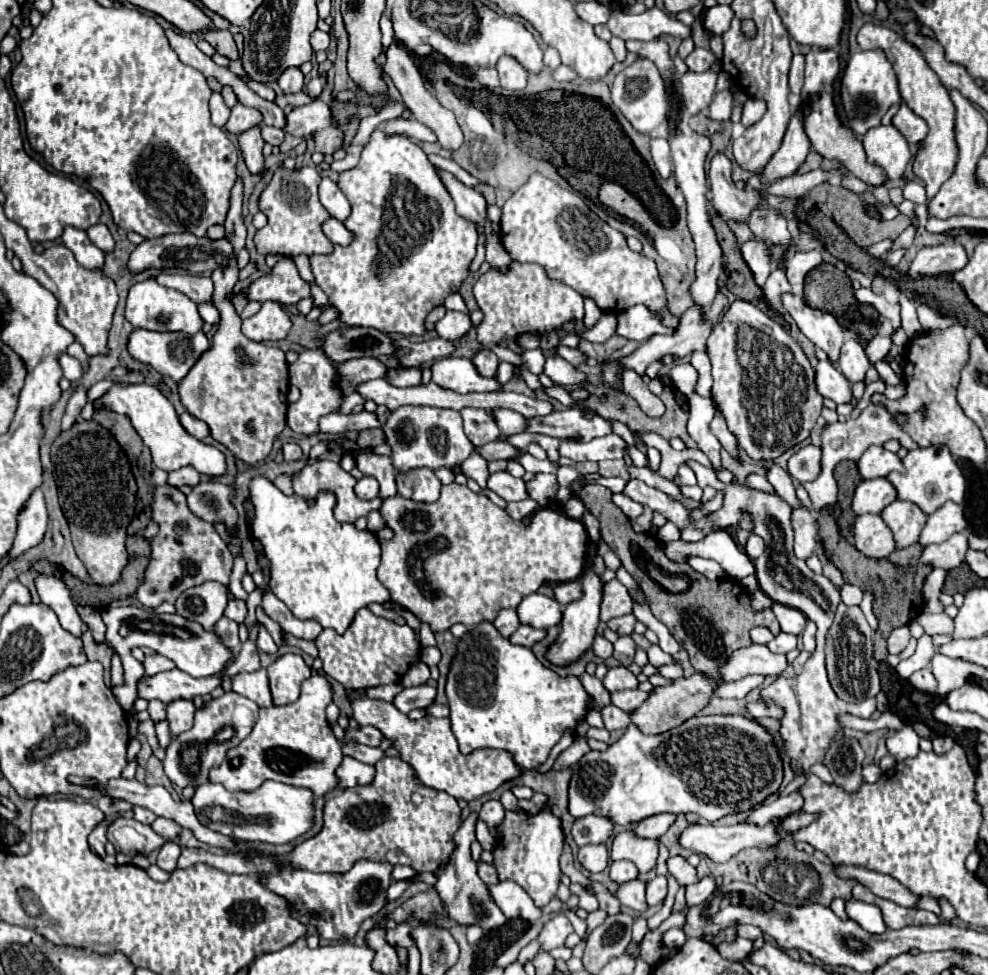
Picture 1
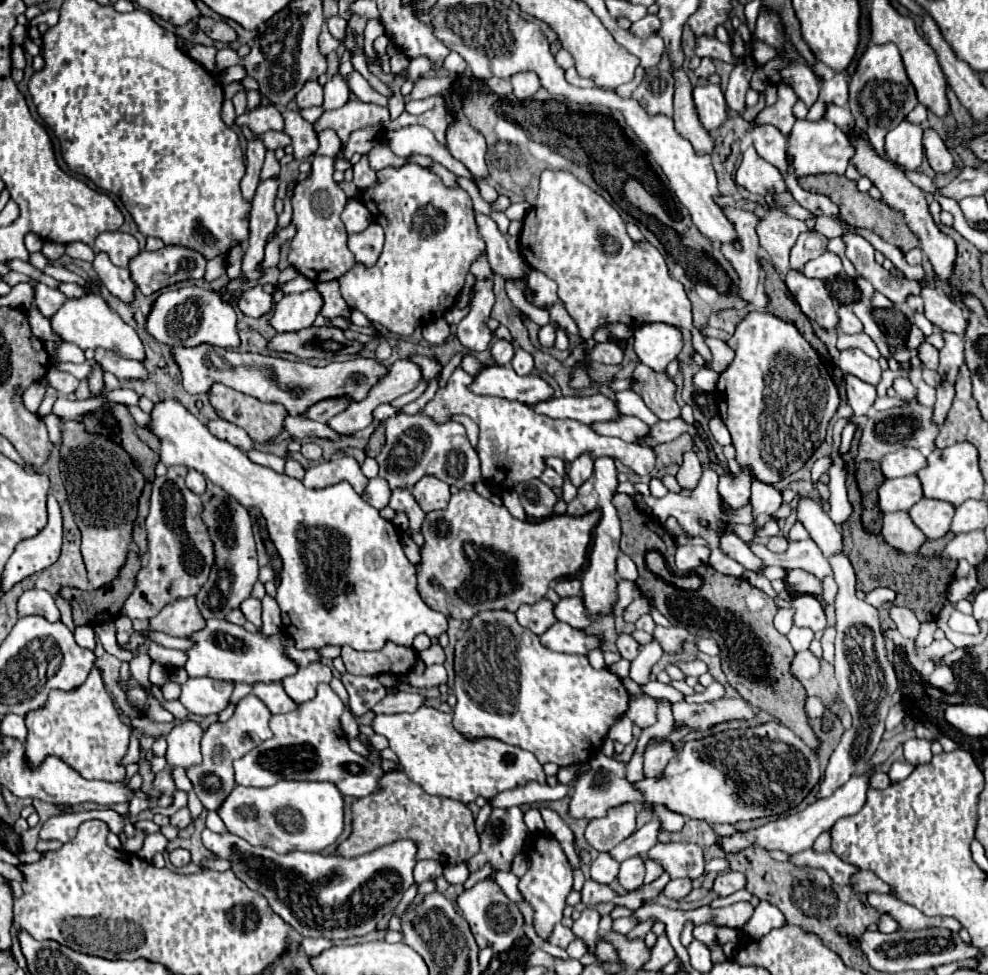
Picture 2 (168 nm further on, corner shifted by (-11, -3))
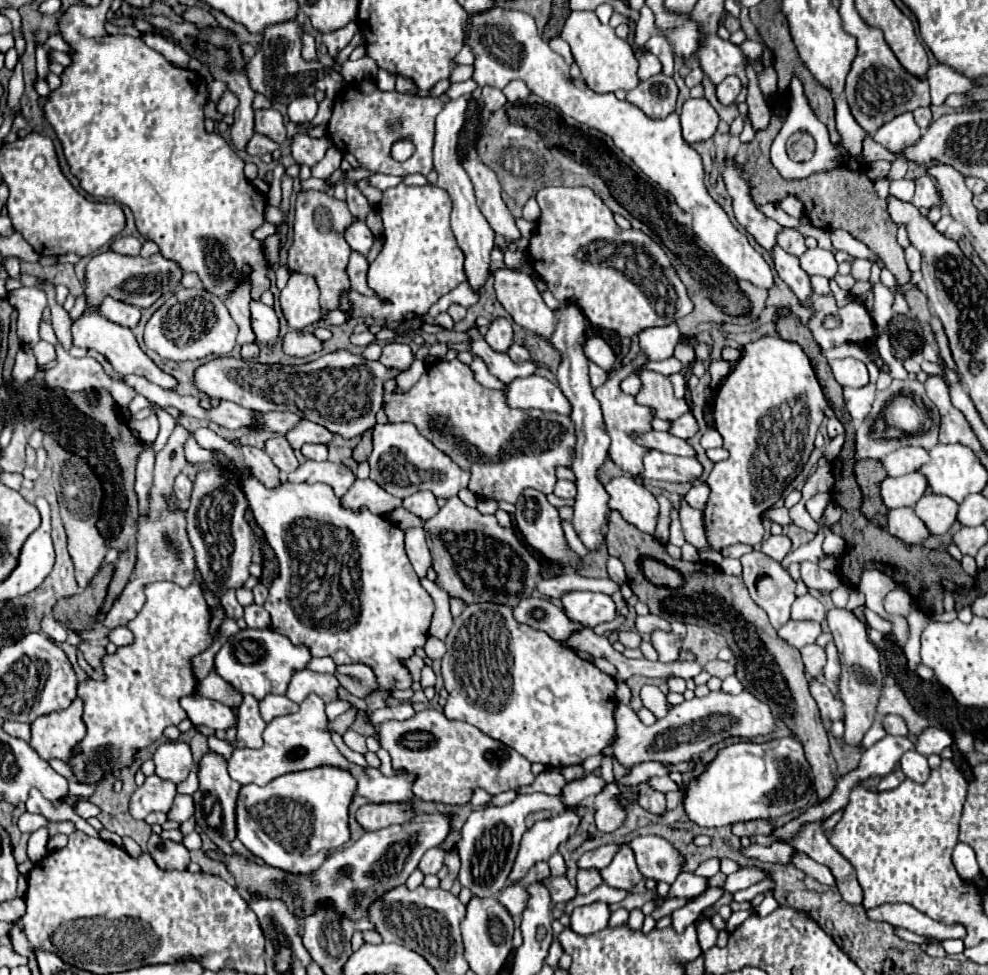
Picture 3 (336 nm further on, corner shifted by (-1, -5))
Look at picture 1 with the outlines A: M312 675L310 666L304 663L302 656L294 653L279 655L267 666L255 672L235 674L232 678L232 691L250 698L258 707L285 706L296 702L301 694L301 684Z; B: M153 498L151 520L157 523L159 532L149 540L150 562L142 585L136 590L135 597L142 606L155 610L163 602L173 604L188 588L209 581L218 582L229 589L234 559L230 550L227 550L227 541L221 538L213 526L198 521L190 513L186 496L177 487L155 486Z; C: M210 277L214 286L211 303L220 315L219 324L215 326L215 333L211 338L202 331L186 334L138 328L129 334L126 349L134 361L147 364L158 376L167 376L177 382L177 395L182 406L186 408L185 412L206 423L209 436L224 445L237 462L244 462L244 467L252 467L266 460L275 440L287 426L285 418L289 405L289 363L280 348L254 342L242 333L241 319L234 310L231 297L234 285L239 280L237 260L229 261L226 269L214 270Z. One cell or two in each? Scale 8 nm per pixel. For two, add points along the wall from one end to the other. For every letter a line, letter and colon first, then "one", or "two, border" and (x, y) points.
A: two, border (267, 669), (268, 687), (273, 704)
B: one
C: two, border (210, 338), (209, 345), (179, 382)

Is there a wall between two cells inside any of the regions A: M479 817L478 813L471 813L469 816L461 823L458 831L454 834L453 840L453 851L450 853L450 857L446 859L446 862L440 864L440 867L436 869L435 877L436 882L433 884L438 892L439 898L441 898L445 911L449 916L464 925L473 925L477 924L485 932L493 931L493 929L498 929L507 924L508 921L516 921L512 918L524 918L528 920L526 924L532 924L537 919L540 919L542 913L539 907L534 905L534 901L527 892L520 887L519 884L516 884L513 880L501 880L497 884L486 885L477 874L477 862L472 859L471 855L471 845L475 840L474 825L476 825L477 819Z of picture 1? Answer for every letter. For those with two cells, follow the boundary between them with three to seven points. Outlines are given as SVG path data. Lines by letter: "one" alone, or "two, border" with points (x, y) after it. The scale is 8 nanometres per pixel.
A: two, border (487, 885), (486, 889), (489, 897), (508, 920)

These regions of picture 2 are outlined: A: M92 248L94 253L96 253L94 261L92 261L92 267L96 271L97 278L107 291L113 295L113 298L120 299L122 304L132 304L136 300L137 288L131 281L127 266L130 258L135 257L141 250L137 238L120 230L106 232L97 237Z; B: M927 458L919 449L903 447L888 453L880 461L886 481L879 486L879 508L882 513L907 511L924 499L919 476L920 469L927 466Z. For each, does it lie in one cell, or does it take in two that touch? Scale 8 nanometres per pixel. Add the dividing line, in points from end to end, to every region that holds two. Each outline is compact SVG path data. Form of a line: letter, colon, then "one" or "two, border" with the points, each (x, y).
A: two, border (96, 253), (103, 252), (112, 262), (126, 268)
B: two, border (915, 474), (906, 474), (886, 479)

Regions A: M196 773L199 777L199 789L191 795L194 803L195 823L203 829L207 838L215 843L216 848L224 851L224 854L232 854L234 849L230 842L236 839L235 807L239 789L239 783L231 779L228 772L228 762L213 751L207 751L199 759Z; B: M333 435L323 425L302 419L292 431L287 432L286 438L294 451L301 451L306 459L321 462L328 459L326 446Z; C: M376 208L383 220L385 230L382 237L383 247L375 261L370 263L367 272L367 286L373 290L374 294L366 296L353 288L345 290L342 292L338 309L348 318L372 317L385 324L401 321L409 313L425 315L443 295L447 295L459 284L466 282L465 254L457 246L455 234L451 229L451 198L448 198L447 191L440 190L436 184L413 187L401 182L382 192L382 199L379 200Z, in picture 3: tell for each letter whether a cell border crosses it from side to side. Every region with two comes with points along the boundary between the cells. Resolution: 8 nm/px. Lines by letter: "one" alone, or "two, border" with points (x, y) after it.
A: one
B: two, border (325, 446), (321, 443), (305, 443), (300, 450)
C: one

